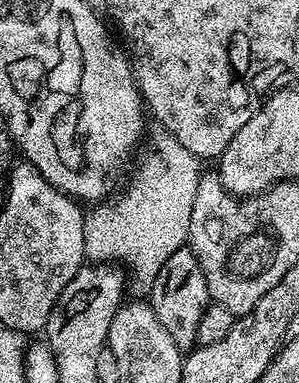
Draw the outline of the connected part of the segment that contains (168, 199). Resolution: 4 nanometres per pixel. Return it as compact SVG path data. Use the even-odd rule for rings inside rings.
M164 130L149 140L149 149L141 156L137 164L137 173L129 184L129 189L118 200L110 204L101 202L92 213L88 213L85 221L85 255L93 262L119 262L122 260L133 271L133 276L144 286L152 285L159 270L175 254L175 250L186 247L191 226L191 210L195 206L197 185L201 183L202 173L197 173L198 157L192 156L184 146Z

